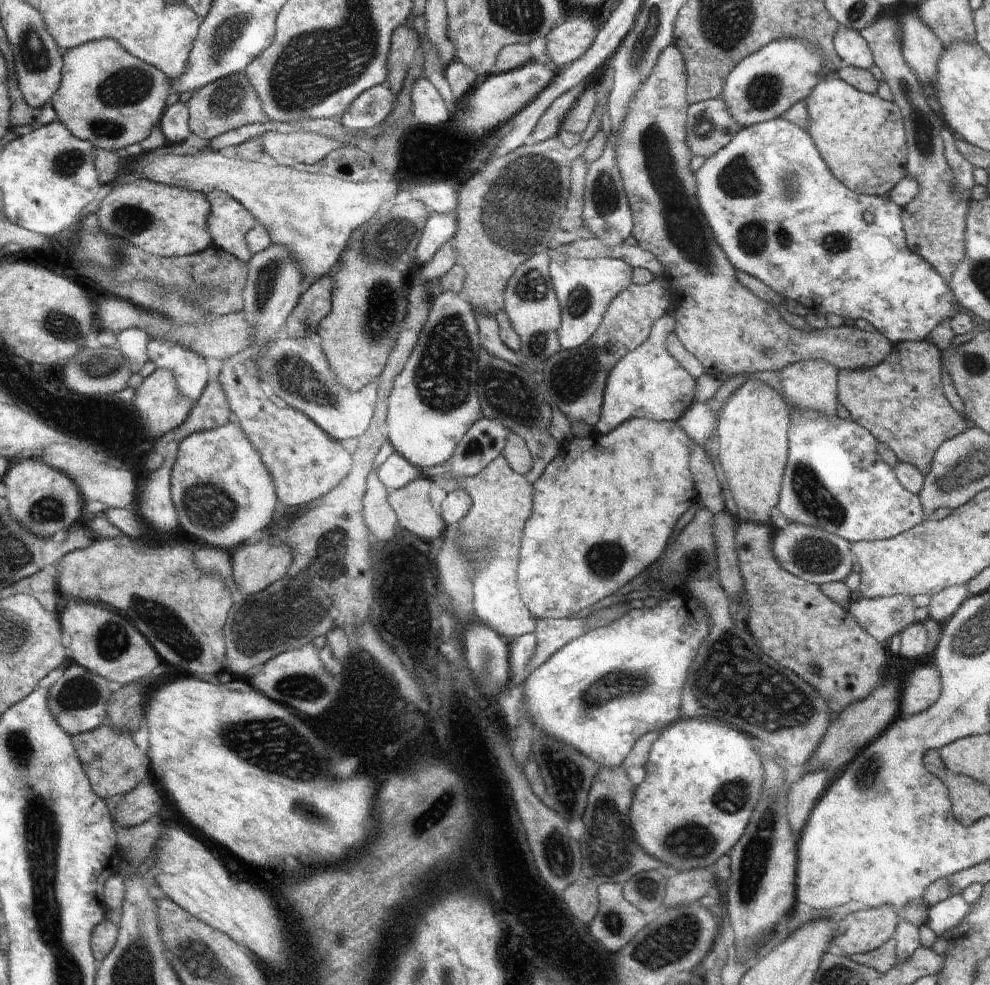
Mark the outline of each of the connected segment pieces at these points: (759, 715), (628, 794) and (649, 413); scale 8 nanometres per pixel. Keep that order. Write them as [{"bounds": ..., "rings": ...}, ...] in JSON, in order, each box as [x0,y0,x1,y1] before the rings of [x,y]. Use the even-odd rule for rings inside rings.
[{"bounds":[684,575,835,766],"rings":[[[716,575],[710,579],[688,580],[685,590],[704,606],[712,624],[684,682],[684,716],[718,718],[770,744],[789,766],[808,765],[835,717],[826,700],[792,670],[766,656],[748,630],[734,626],[732,601]]]},{"bounds":[579,768,669,885],"rings":[[[606,768],[598,770],[594,778],[588,797],[588,806],[584,808],[582,822],[585,824],[585,834],[579,840],[583,861],[582,873],[590,877],[596,885],[602,883],[624,884],[636,873],[649,870],[661,870],[669,875],[668,867],[646,854],[635,840],[630,820],[630,806],[634,798],[634,786],[628,776],[622,772],[623,768]]]},{"bounds":[593,315,695,436],"rings":[[[664,315],[656,320],[648,340],[628,351],[614,365],[606,383],[600,420],[593,426],[595,434],[605,436],[623,422],[636,418],[677,422],[694,404],[695,378],[666,350],[666,338],[675,326],[673,316]]]}]

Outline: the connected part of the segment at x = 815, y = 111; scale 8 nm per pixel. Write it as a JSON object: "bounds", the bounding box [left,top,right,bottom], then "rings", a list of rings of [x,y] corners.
{"bounds":[804,76,908,195],"rings":[[[828,76],[814,86],[804,104],[809,122],[805,131],[812,137],[830,172],[844,186],[862,195],[887,195],[908,174],[905,128],[901,110],[894,101],[882,100],[877,94],[862,92],[843,80]]]}

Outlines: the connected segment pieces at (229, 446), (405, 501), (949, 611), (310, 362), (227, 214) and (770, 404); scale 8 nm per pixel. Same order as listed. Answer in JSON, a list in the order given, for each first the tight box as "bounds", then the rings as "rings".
[{"bounds":[170,422,282,551],"rings":[[[238,422],[194,432],[182,440],[170,486],[179,525],[212,548],[232,551],[253,534],[270,529],[282,512],[270,470]]]},{"bounds":[387,476,450,540],"rings":[[[422,476],[402,488],[389,491],[387,496],[399,525],[424,540],[445,537],[450,530],[430,502],[430,488],[432,479]]]},{"bounds":[928,585,969,625],"rings":[[[952,585],[945,588],[931,598],[928,605],[928,618],[944,625],[969,596],[966,585]]]},{"bounds":[256,338,377,440],"rings":[[[276,338],[264,346],[262,356],[258,358],[256,364],[262,370],[260,381],[268,393],[276,394],[287,403],[288,407],[295,408],[304,416],[308,416],[314,424],[320,426],[334,440],[357,438],[370,426],[377,403],[377,381],[372,380],[360,392],[352,392],[352,390],[340,386],[315,338]]]},{"bounds":[206,190,257,263],"rings":[[[212,190],[206,198],[210,202],[206,226],[213,244],[247,263],[253,254],[246,246],[246,234],[256,226],[257,219],[224,192]]]},{"bounds":[716,378,790,526],"rings":[[[750,378],[735,390],[719,410],[716,421],[716,455],[729,491],[738,506],[740,521],[771,526],[770,508],[778,504],[782,477],[788,462],[790,398],[760,379]]]}]

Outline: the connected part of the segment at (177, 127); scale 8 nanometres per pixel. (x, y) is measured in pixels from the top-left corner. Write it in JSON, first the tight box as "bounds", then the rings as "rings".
{"bounds":[160,101,191,146],"rings":[[[177,101],[165,109],[160,119],[160,130],[165,136],[166,146],[182,144],[188,140],[191,130],[188,126],[187,102]]]}

